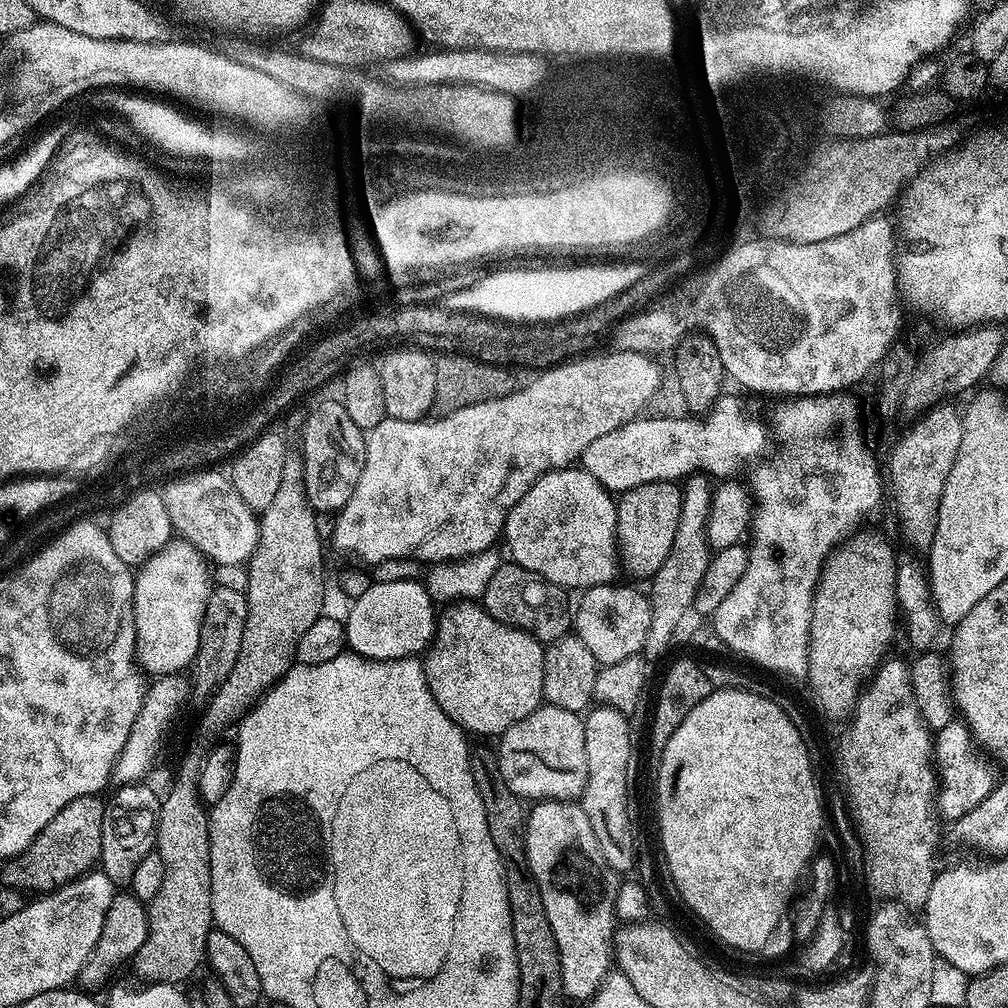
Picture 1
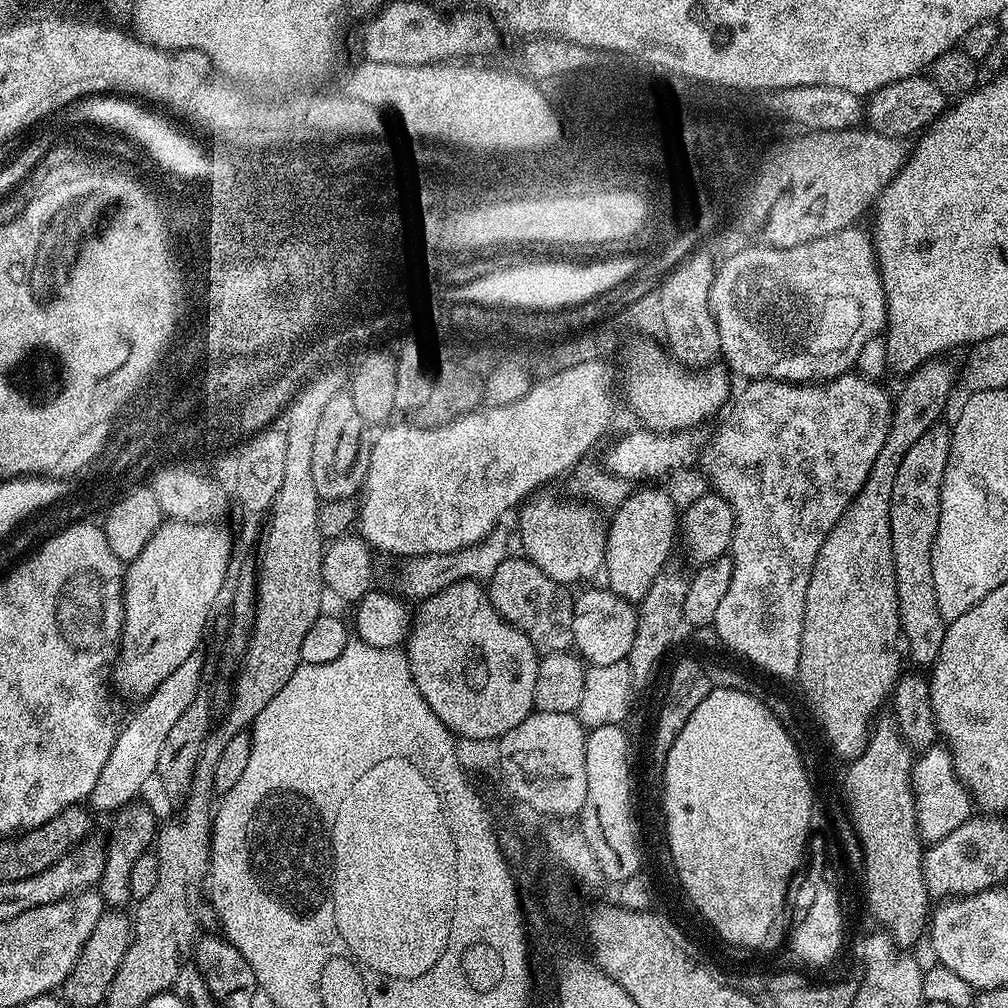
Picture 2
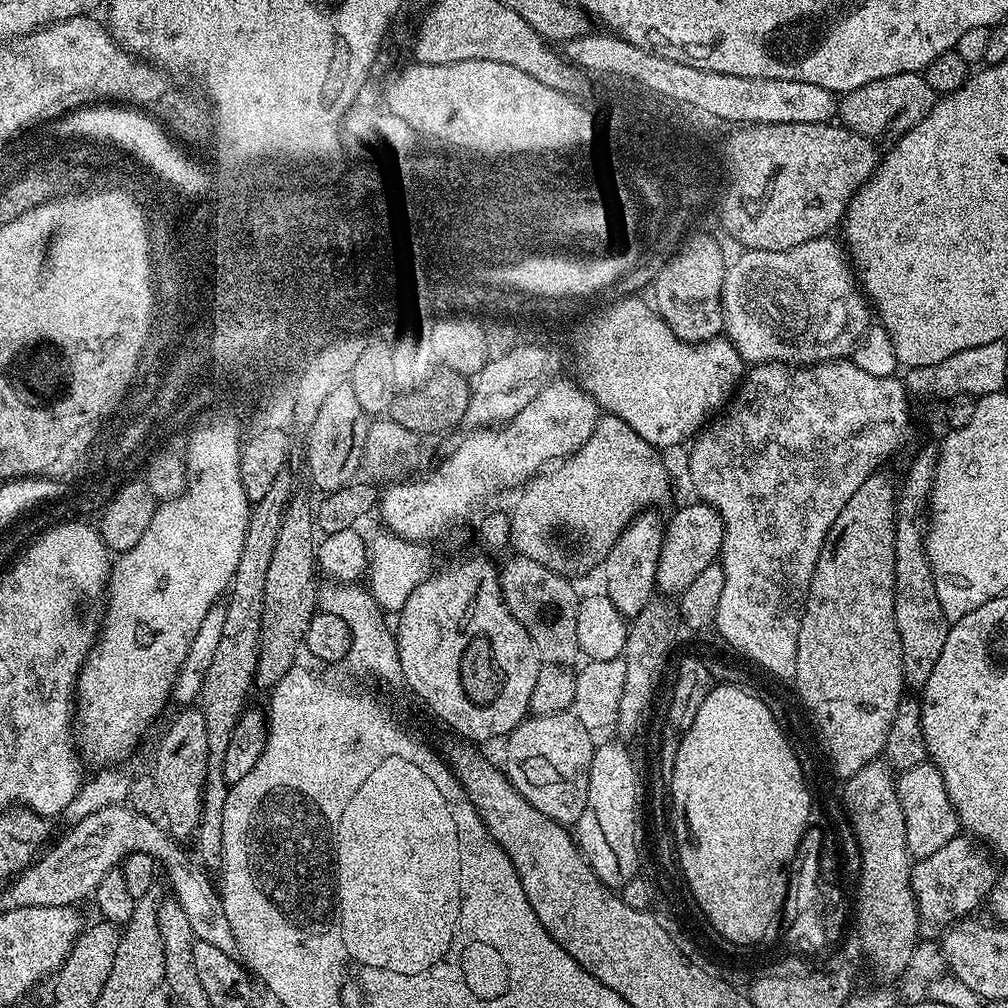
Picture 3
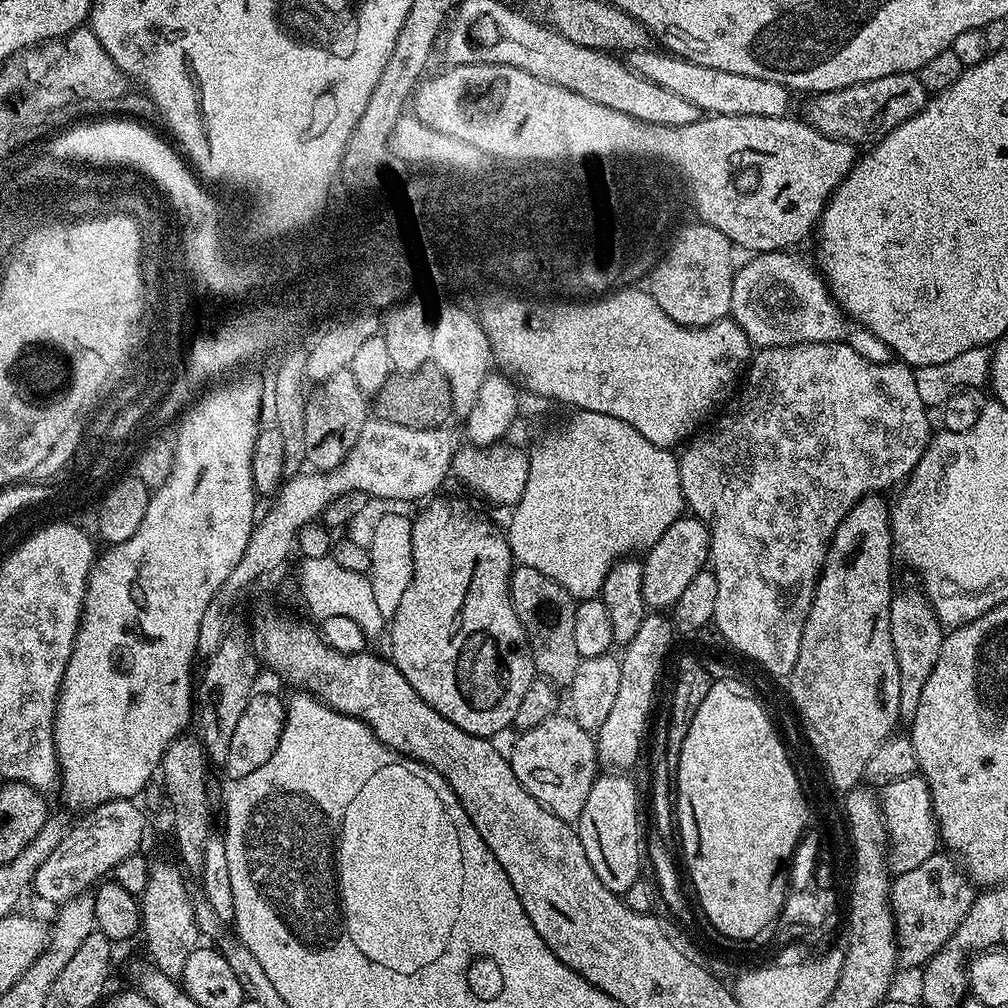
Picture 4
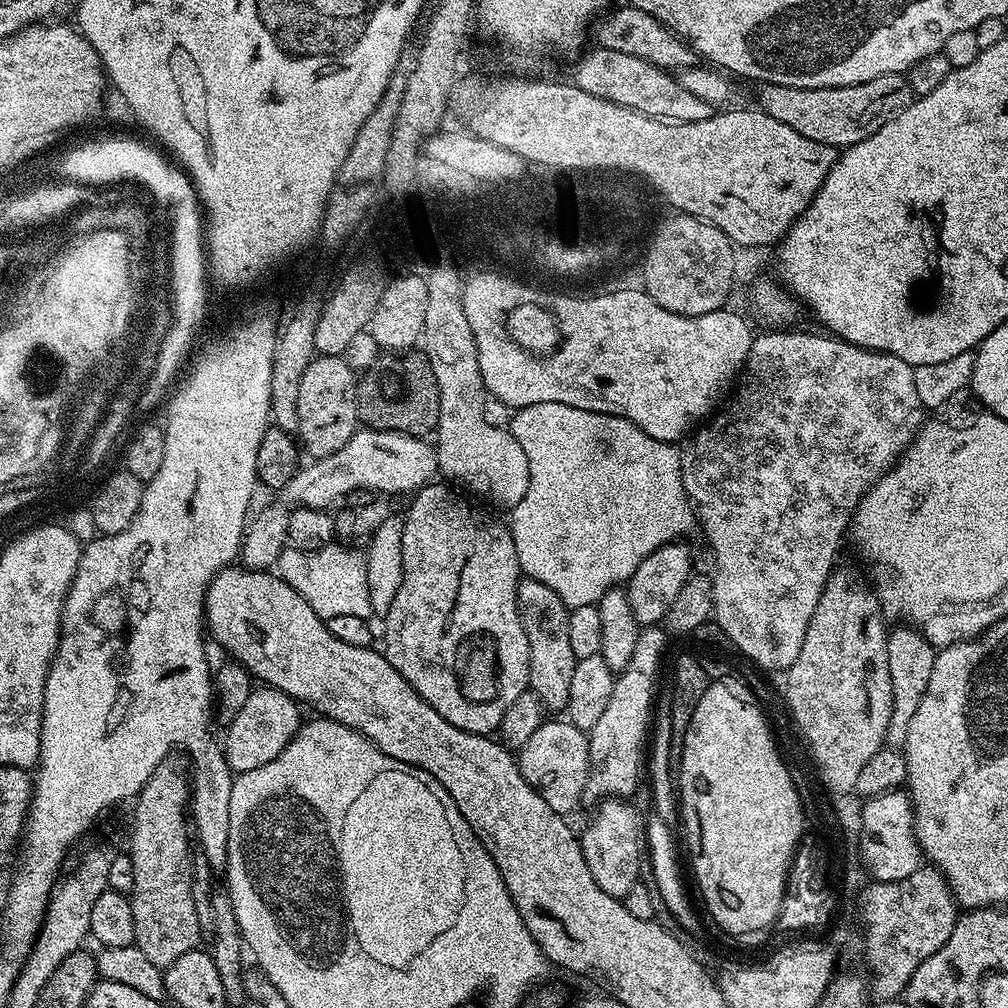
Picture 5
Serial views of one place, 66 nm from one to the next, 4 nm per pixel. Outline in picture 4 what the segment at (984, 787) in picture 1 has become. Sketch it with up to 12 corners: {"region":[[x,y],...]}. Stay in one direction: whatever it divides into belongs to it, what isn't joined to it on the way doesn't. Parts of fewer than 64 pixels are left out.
{"region":[[928,781],[879,789],[889,869],[922,866],[941,843]]}

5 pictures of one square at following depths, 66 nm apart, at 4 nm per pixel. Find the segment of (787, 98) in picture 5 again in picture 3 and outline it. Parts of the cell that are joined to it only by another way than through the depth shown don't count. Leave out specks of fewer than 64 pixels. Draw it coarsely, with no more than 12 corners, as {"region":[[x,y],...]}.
{"region":[[919,72],[845,92],[838,120],[881,142],[930,114],[938,93]]}

